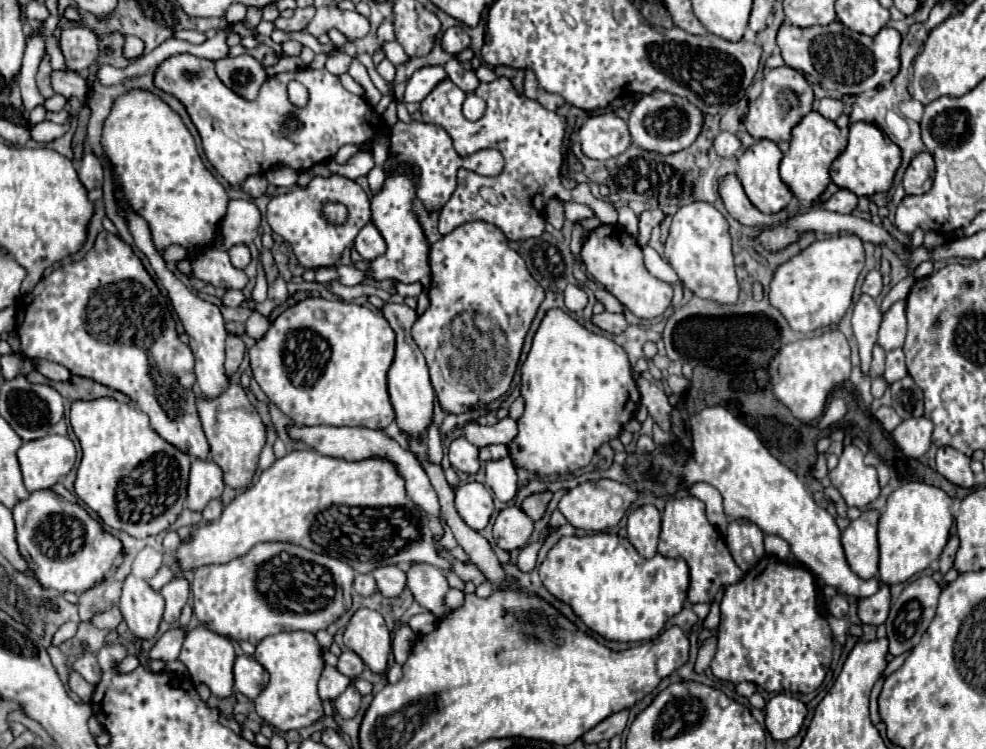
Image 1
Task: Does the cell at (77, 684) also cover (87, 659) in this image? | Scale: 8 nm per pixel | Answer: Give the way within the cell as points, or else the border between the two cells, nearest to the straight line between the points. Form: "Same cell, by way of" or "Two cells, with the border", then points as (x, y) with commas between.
Two cells, with the border (72, 668), (75, 671), (78, 671), (90, 684), (94, 685)

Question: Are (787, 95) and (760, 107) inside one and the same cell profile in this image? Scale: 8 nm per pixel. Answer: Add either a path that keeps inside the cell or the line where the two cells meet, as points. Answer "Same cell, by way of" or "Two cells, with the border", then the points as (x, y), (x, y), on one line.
Same cell, by way of (781, 112)

